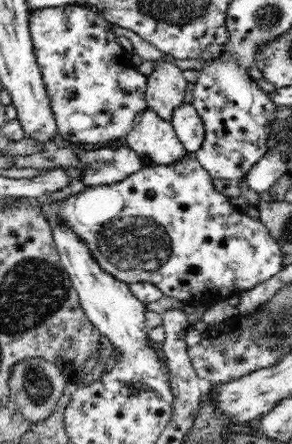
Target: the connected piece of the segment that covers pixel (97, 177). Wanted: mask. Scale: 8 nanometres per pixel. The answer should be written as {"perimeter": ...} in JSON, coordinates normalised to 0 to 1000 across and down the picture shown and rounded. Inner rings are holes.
{"perimeter":[[[428,322],[380,331],[336,329],[322,338],[257,329],[253,340],[264,356],[291,369],[277,394],[295,421],[414,410],[445,392],[462,392],[473,383],[503,376],[476,349],[442,336]]]}

